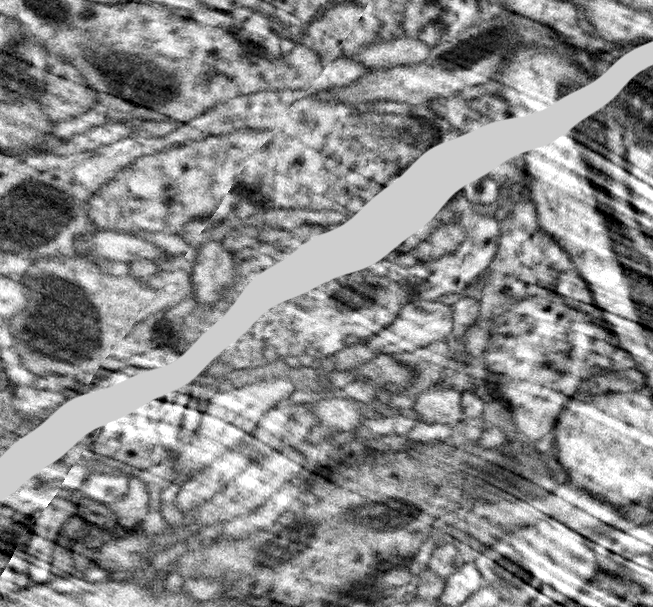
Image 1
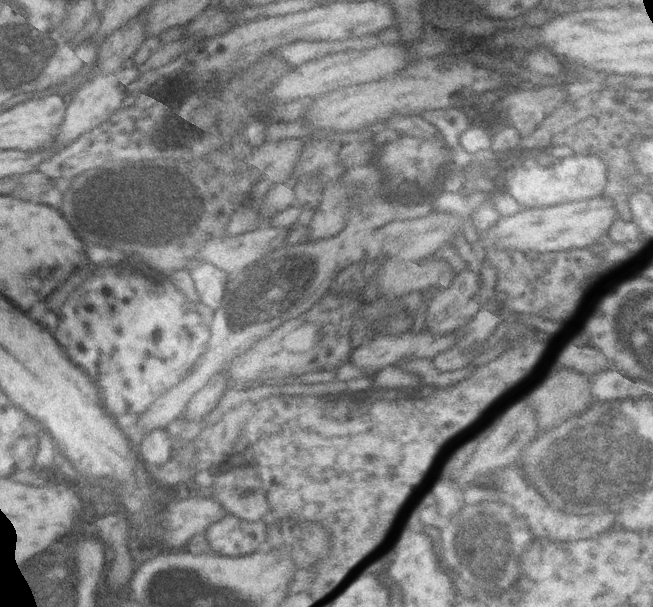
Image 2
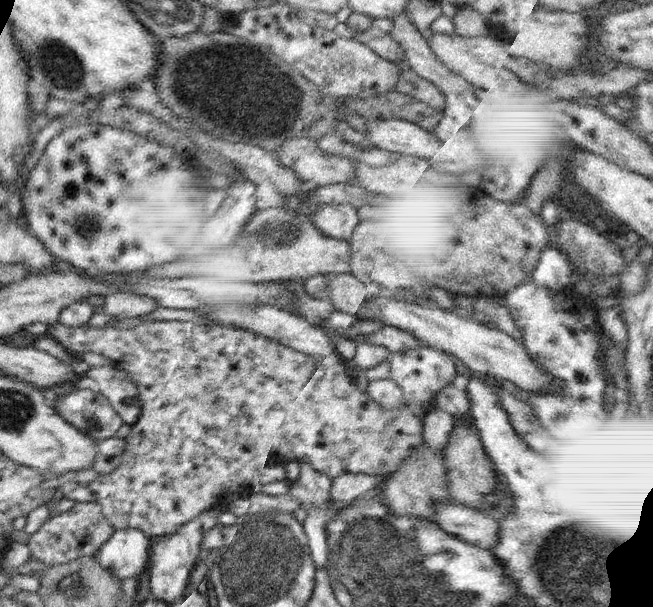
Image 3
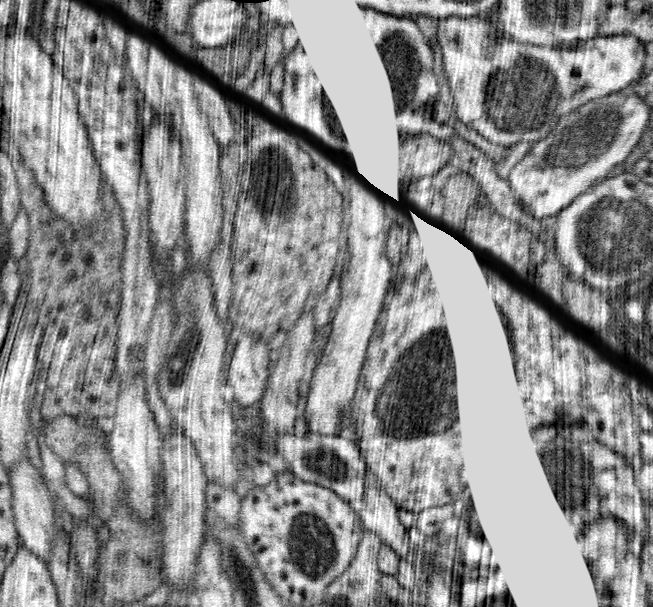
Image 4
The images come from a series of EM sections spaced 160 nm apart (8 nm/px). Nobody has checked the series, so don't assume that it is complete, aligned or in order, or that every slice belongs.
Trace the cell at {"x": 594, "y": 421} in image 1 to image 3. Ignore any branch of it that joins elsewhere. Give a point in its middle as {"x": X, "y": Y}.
{"x": 78, "y": 43}

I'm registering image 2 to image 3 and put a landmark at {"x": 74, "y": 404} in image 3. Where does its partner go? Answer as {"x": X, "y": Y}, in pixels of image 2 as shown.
{"x": 204, "y": 543}

